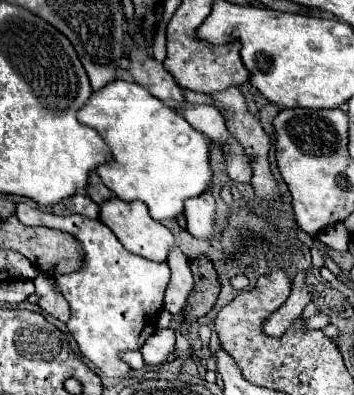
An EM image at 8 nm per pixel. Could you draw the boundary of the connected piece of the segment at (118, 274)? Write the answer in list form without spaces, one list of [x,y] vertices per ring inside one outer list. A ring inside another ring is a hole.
[[[18,203],[16,215],[26,225],[44,225],[72,233],[86,253],[86,265],[68,275],[56,279],[64,299],[70,305],[72,317],[68,329],[76,339],[80,353],[90,359],[104,375],[124,377],[130,367],[120,361],[118,353],[126,349],[140,349],[148,335],[156,329],[156,313],[162,309],[162,295],[170,279],[166,263],[154,263],[140,255],[126,251],[116,235],[98,219],[84,215],[54,215],[28,203]]]

